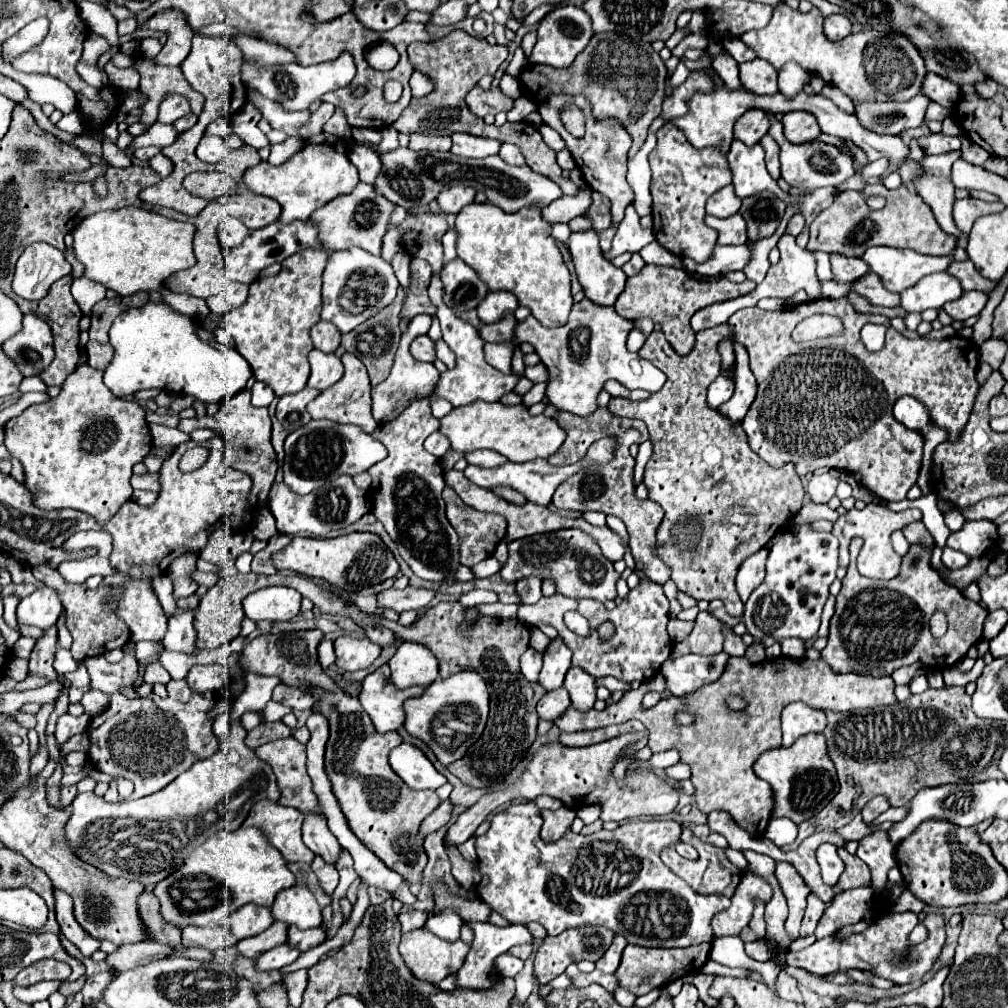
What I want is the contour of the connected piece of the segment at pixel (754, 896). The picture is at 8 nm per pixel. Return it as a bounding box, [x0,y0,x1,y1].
[712,873,772,939]

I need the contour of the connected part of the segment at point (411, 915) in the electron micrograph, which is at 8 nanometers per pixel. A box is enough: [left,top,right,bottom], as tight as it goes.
[398,910,428,933]

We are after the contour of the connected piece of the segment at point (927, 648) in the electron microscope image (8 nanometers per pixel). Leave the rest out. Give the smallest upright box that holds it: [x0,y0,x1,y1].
[820,539,988,675]

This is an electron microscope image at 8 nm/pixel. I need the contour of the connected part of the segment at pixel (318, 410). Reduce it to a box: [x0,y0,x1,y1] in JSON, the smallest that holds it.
[308,353,376,433]

